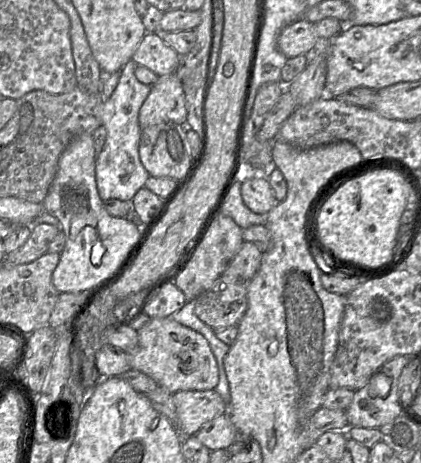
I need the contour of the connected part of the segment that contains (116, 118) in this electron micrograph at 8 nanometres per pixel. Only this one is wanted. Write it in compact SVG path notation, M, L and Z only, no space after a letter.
M130 59L120 73L103 74L102 72L102 92L105 102L102 108L101 125L105 127L107 137L95 162L96 185L102 200L132 201L133 196L145 186L150 176L139 157L141 128L138 115L141 105L151 90L151 85L143 84L136 78L134 74L136 65Z

